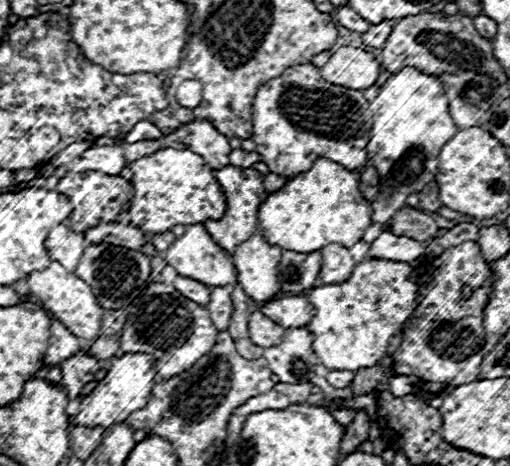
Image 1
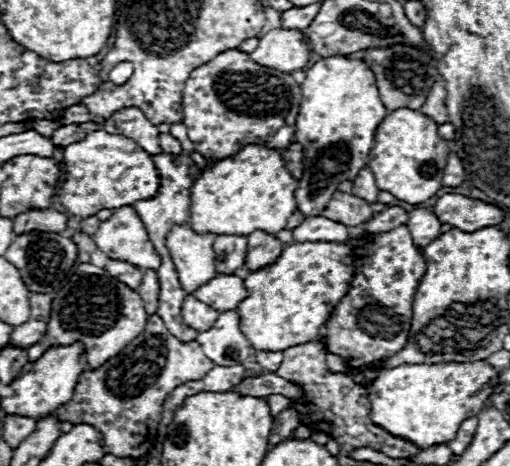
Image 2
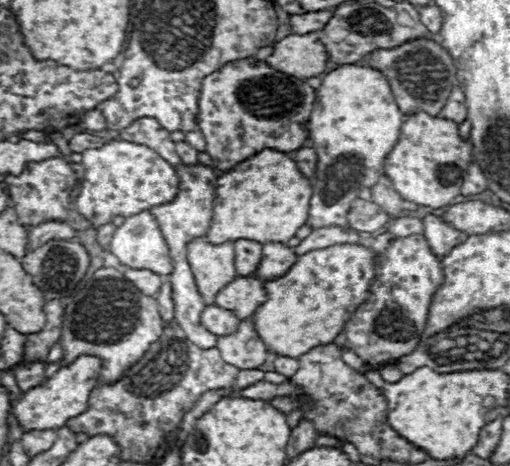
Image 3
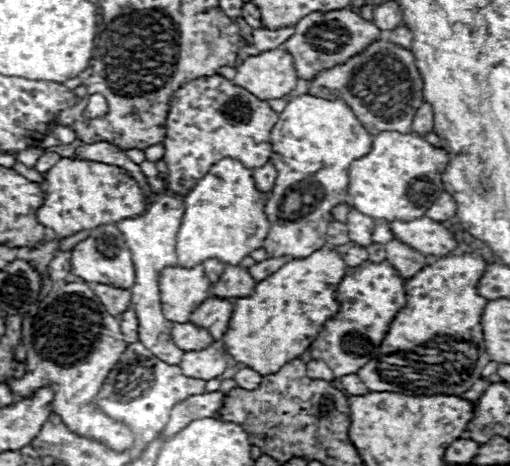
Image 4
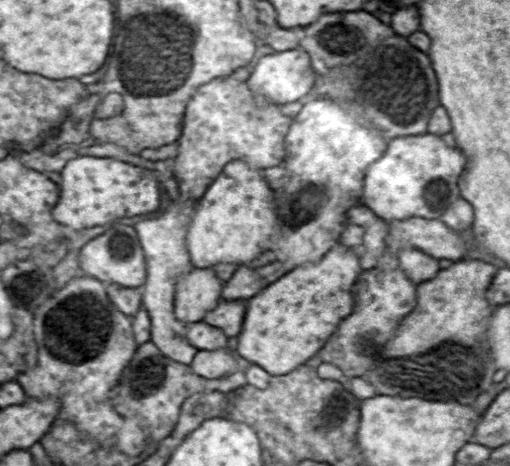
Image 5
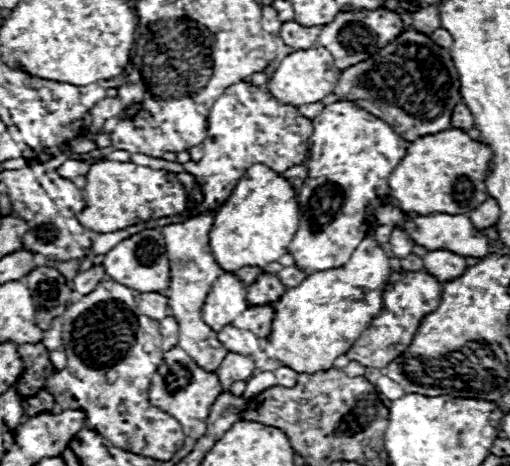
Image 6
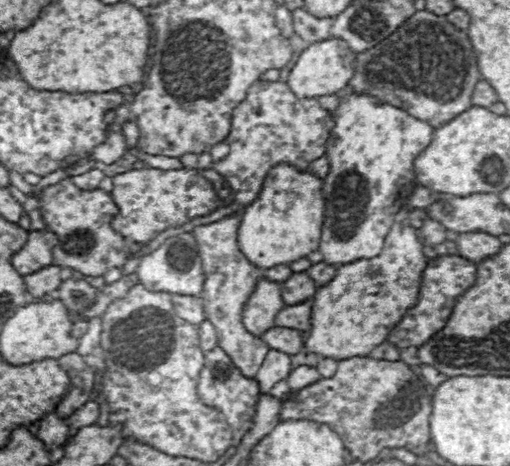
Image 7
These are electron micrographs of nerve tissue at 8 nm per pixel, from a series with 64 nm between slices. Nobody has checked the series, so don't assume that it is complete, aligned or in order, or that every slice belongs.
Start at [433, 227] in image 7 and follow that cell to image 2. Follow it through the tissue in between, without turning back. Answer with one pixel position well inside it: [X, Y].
[364, 183]

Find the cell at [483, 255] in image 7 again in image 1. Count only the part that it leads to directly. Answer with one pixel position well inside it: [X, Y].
[495, 242]

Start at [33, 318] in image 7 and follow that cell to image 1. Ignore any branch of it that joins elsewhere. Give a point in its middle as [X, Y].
[64, 295]

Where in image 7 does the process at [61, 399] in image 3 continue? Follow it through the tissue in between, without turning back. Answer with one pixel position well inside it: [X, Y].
[93, 446]

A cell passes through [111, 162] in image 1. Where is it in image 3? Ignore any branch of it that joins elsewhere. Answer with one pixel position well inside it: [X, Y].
[1, 158]

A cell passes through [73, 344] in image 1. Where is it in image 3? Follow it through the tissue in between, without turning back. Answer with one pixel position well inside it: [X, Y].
[10, 353]

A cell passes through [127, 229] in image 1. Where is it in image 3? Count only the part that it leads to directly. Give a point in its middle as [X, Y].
[54, 230]

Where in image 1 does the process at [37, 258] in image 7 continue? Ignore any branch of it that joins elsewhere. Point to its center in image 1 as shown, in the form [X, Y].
[65, 246]

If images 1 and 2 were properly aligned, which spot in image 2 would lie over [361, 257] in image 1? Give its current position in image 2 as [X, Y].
[293, 239]

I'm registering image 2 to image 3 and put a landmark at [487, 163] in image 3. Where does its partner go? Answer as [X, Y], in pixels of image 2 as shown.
[469, 159]

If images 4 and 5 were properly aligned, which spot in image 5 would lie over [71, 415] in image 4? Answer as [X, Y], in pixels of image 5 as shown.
[82, 412]

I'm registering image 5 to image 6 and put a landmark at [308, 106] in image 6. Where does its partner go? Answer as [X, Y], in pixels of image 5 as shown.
[285, 106]

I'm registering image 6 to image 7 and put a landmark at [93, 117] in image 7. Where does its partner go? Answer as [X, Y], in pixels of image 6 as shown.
[71, 108]

